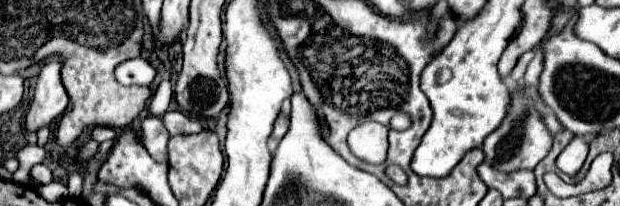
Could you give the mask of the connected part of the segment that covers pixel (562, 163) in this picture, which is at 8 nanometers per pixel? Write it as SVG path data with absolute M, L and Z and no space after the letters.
M573 136L573 140L557 156L557 168L569 176L577 174L587 158L587 152L589 152L589 144L583 140L583 136Z

